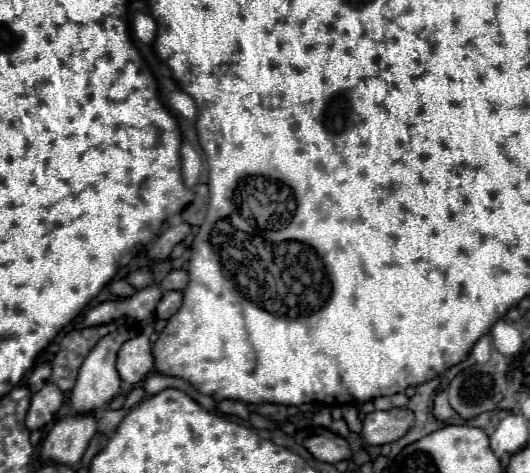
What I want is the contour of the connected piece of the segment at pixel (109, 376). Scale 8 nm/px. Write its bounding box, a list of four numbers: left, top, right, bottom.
[71,326,137,410]

